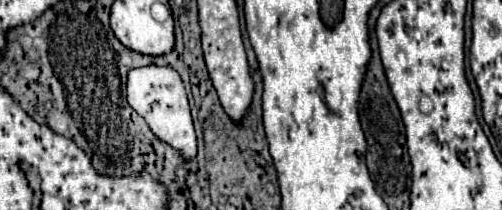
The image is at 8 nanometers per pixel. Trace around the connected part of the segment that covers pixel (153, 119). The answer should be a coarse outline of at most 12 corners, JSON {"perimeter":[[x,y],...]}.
{"perimeter":[[174,67],[130,69],[126,99],[186,159],[196,133]]}

